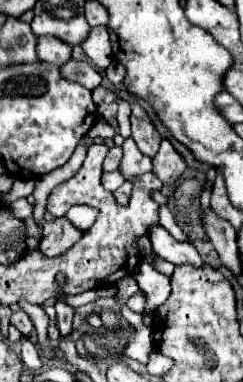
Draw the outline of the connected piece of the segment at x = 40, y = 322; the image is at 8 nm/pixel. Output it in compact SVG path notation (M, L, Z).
M19 301L19 307L31 317L31 321L33 321L33 325L35 325L35 331L37 331L37 345L39 345L39 349L43 351L43 355L45 357L49 357L49 359L53 359L55 357L55 349L49 345L49 341L47 341L47 325L49 325L49 317L47 317L47 313L43 311L43 307L37 307L37 305L31 305L31 303L27 303L27 301Z

